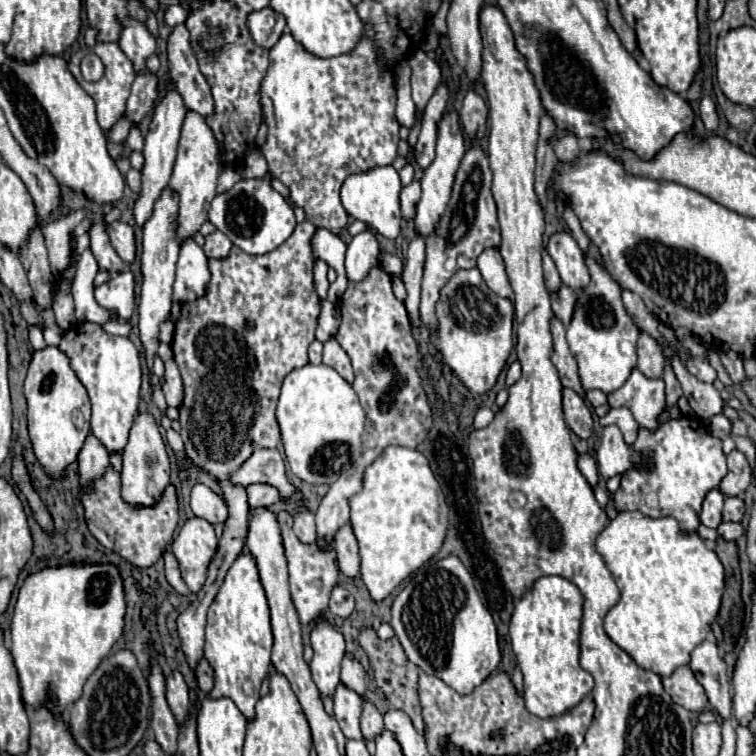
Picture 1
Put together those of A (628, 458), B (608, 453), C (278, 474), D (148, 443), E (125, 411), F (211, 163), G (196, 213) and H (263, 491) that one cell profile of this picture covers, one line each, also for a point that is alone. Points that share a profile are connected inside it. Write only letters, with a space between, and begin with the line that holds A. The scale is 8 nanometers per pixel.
A B
C
D
E
F G
H

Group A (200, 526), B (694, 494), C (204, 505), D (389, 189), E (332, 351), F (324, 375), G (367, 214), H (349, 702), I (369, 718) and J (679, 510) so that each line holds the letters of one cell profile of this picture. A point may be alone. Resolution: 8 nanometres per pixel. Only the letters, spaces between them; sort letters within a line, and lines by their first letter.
A
B J
C
D G
E
F
H
I

